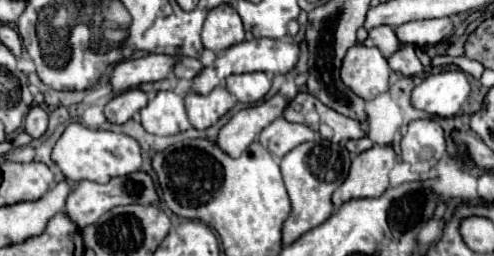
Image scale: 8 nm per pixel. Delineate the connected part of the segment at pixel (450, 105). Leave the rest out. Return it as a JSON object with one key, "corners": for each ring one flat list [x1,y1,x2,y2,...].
{"corners":[[463,71,431,73,411,93,411,107,433,117,453,117,459,113,471,93]]}

